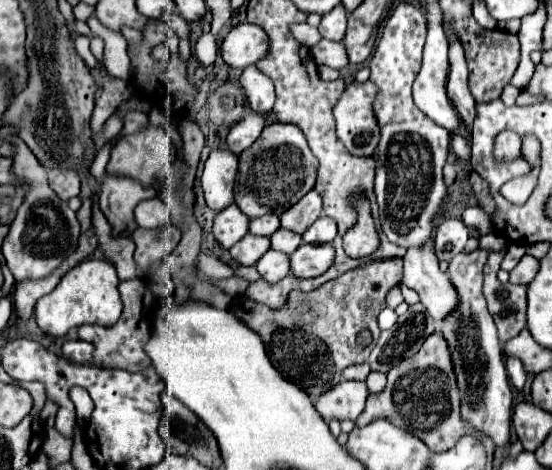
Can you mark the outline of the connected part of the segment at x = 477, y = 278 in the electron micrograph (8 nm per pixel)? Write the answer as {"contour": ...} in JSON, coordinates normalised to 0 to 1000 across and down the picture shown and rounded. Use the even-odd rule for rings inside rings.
{"contour":[[[859,530],[851,538],[837,534],[815,555],[812,585],[830,623],[830,649],[801,683],[801,717],[815,738],[826,815],[833,828],[833,887],[848,896],[862,917],[884,926],[899,947],[913,951],[924,938],[928,832],[913,781],[913,755],[902,726],[899,691],[880,657],[880,640],[873,628],[873,572],[880,564],[880,551],[880,530]]]}

